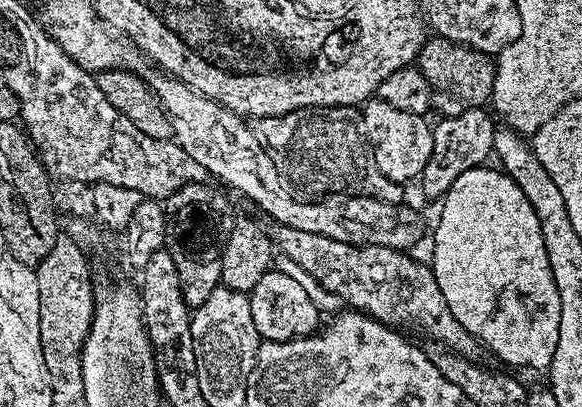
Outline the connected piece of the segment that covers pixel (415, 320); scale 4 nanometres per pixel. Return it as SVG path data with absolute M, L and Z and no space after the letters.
M282 224L272 229L271 239L287 258L297 262L299 266L315 278L319 286L337 295L350 309L363 312L366 316L381 321L390 326L402 326L410 324L418 328L430 341L440 344L455 355L464 359L480 361L482 359L483 345L476 340L451 314L451 306L447 306L447 298L443 298L443 290L439 290L439 282L435 282L435 274L428 263L421 260L412 260L408 251L387 246L375 246L374 244L348 244L347 242L335 242L335 238L327 238L323 234L307 234L307 230L295 230Z

